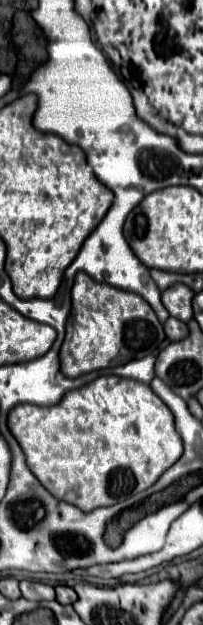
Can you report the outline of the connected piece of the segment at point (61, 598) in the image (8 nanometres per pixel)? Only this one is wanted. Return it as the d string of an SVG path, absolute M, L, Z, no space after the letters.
M57 585L55 591L57 591L57 601L61 605L69 605L69 603L77 601L77 593L71 587L67 587L67 585Z

